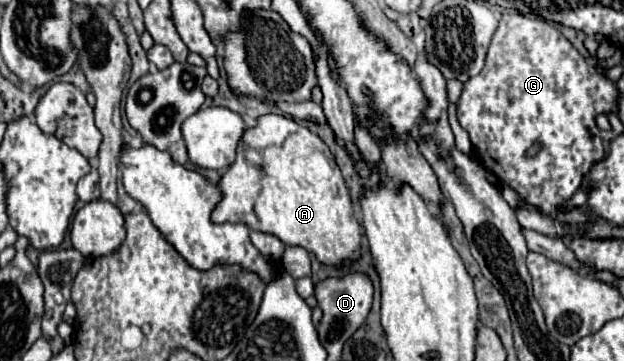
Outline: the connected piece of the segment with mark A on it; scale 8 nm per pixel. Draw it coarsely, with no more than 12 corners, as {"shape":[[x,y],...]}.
{"shape":[[259,117],[217,185],[213,223],[247,223],[323,265],[363,229],[329,147]]}

